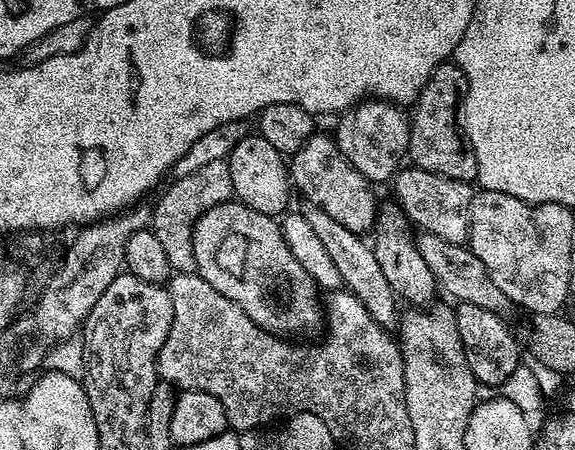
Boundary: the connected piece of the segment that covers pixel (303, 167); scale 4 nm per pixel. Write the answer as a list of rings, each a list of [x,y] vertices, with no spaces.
[[[322,131],[312,133],[298,151],[289,157],[289,181],[303,192],[302,196],[308,201],[317,203],[325,215],[333,215],[341,227],[349,227],[349,231],[360,235],[367,235],[374,230],[377,216],[375,193],[372,182],[352,167],[341,155],[334,136],[327,137]]]

